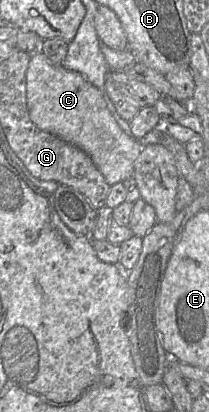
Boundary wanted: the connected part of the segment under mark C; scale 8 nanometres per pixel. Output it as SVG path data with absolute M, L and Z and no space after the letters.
M42 53L34 54L26 71L26 100L34 125L88 154L107 184L122 183L133 175L135 160L145 145L120 128L101 92L80 73L52 64Z

